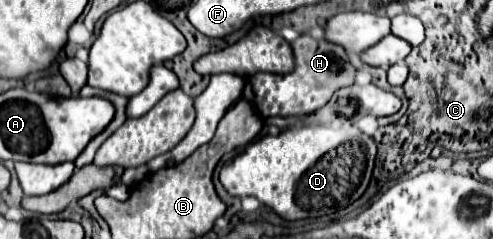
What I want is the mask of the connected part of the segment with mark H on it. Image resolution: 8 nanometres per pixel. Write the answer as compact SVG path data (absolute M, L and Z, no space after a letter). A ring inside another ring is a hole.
M300 35L294 43L294 61L296 69L288 75L272 75L272 73L256 73L248 79L248 87L254 95L254 109L262 117L292 117L292 115L308 115L316 109L324 107L334 91L340 87L348 87L354 83L354 65L350 63L346 51L340 45L334 45L324 39L312 39L310 35Z

